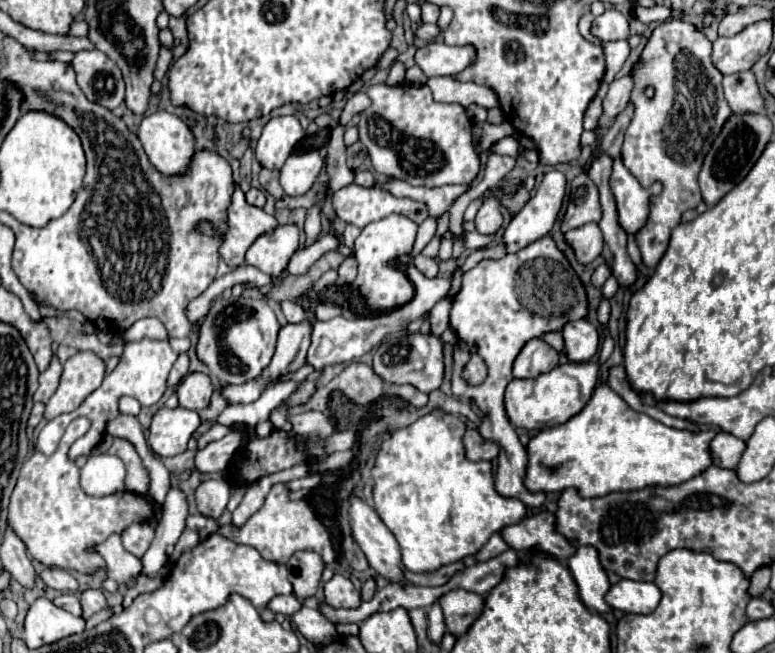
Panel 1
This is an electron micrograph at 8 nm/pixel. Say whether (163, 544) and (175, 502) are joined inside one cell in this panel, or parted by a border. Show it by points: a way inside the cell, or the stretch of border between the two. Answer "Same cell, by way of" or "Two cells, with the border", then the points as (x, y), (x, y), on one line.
Same cell, by way of (169, 523)

